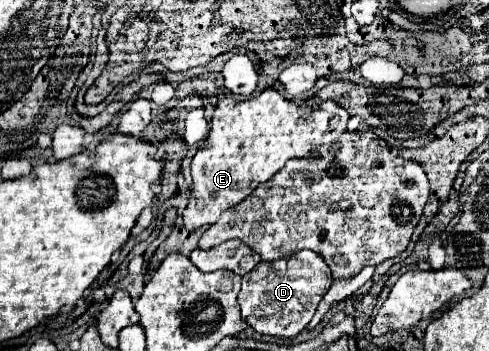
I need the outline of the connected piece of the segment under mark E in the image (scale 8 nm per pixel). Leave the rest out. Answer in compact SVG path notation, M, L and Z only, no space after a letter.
M274 88L262 90L258 96L234 102L232 98L224 98L218 102L214 110L214 118L210 122L210 132L208 138L204 140L202 148L198 148L196 156L192 158L192 194L190 202L184 210L184 226L188 230L200 228L200 226L210 226L214 224L220 214L238 202L242 202L252 190L260 184L270 180L278 170L284 168L286 160L290 158L306 158L314 148L320 144L334 142L342 132L346 132L346 122L348 122L348 112L330 100L324 100L320 106L312 108L302 108L296 106L296 102L282 98Z

